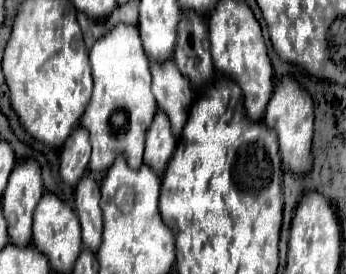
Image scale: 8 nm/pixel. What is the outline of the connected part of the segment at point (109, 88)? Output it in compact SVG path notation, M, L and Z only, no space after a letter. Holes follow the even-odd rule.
M117 24L111 32L93 44L89 50L89 62L93 76L93 96L85 114L81 116L81 124L89 132L93 148L89 168L93 172L107 172L119 154L127 158L131 168L139 168L143 164L145 136L157 112L157 102L151 92L149 58L141 46L137 26ZM115 110L125 110L129 116L127 130L123 134L115 134L111 130L111 116Z

